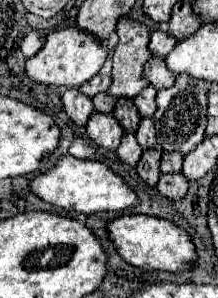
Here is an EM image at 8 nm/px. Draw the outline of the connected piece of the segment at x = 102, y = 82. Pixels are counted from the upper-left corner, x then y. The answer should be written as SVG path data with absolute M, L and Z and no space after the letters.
M96 74L96 76L90 78L88 82L84 82L84 84L80 86L80 90L82 90L86 96L96 96L98 92L106 92L108 86L110 86L110 82L112 82L110 74Z

